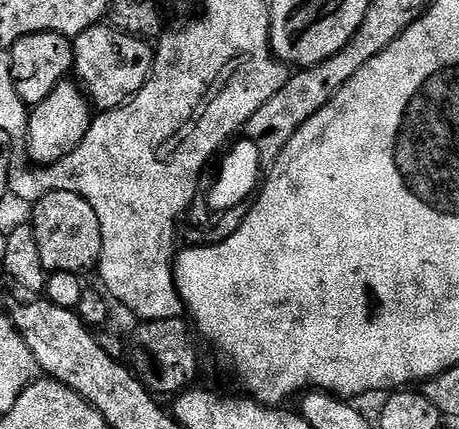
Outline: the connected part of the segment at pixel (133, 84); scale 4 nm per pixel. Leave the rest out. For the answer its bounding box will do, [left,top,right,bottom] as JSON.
[72,22,155,112]

